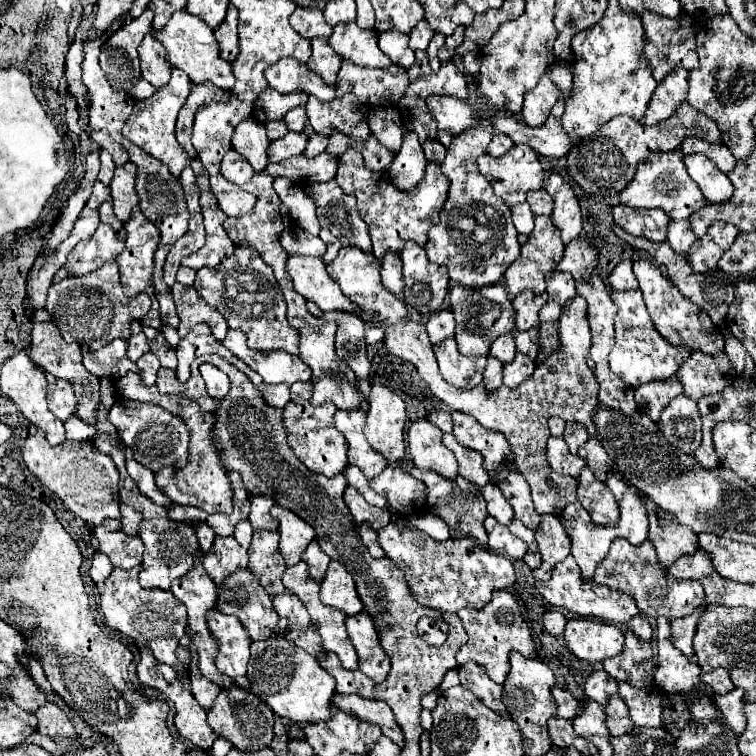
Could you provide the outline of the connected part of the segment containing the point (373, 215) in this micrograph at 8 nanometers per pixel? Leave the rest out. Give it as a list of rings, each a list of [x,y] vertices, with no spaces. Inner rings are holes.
[[[344,152],[338,158],[338,174],[336,182],[344,192],[350,192],[358,200],[358,212],[360,218],[368,224],[370,236],[372,236],[372,246],[374,246],[374,256],[382,260],[388,252],[398,254],[404,248],[404,242],[414,240],[416,244],[424,246],[428,230],[438,224],[438,214],[442,210],[442,204],[446,200],[448,192],[448,180],[440,172],[438,164],[428,164],[424,178],[418,182],[414,192],[398,192],[388,176],[374,176],[374,172],[364,168],[364,160],[360,152]]]

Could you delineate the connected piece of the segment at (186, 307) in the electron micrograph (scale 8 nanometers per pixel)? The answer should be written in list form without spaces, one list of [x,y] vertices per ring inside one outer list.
[[[178,284],[172,288],[172,296],[176,306],[180,306],[178,316],[180,316],[180,324],[178,324],[178,332],[186,332],[190,330],[196,322],[204,322],[210,326],[212,334],[216,340],[224,340],[226,332],[228,332],[228,324],[224,320],[224,316],[210,308],[206,304],[206,300],[202,300],[200,296],[196,296],[196,292],[192,288],[180,288]]]

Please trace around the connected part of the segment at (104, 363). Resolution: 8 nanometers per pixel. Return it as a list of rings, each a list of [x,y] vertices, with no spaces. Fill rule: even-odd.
[[[112,340],[100,350],[84,350],[84,368],[94,376],[106,376],[110,380],[122,378],[126,372],[138,372],[138,366],[126,356],[126,340]]]

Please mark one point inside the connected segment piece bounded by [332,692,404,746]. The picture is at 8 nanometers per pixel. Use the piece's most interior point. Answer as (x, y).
(372, 711)

